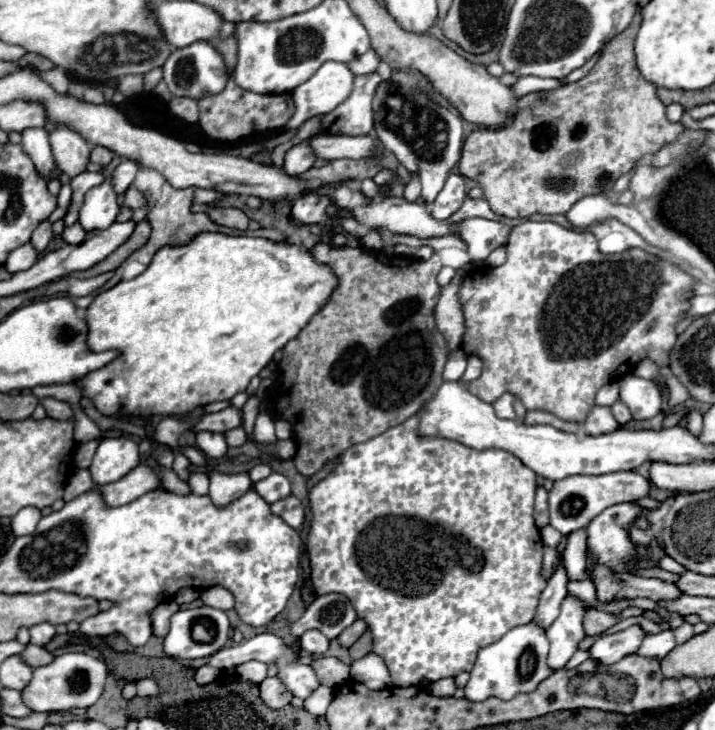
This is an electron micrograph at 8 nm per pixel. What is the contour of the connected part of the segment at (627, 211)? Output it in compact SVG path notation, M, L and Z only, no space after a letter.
M592 194L592 196L584 196L580 198L568 212L566 212L568 222L574 228L590 228L594 224L606 222L606 220L620 220L628 226L632 226L638 234L642 234L650 244L656 242L654 232L648 228L646 220L640 216L640 212L632 206L624 206L618 202L612 202L608 196L604 194Z

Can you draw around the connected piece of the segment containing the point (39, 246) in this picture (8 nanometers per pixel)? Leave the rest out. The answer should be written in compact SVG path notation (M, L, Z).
M44 220L44 222L38 224L38 228L36 228L34 234L32 234L34 248L36 248L38 252L44 252L44 248L46 248L48 242L50 242L50 238L52 238L52 224L50 224L48 220Z

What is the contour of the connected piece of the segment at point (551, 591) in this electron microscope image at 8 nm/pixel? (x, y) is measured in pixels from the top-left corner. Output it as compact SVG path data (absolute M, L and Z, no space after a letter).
M560 564L554 574L548 580L548 586L544 588L542 596L540 596L540 604L536 610L536 618L542 618L542 626L550 626L550 622L554 622L554 618L558 618L558 610L562 604L562 598L568 594L566 590L568 584L568 574L564 570L564 566Z

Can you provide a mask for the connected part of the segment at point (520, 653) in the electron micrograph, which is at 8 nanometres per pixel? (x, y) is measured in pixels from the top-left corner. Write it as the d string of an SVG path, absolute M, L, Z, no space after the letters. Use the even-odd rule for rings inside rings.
M528 622L512 628L502 640L480 650L476 664L470 672L470 680L464 686L466 698L470 700L486 700L490 696L510 700L520 692L532 692L544 678L548 678L554 670L546 664L548 656L548 638L546 630L538 622Z

